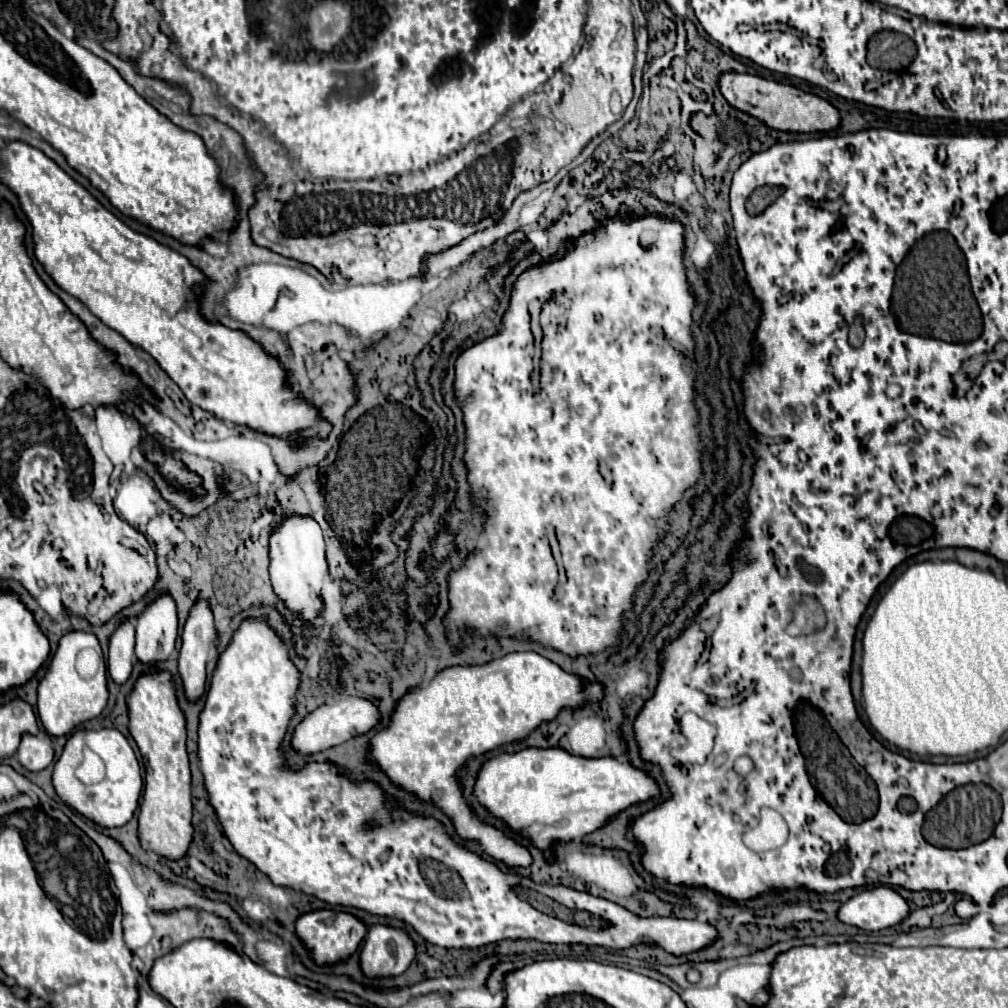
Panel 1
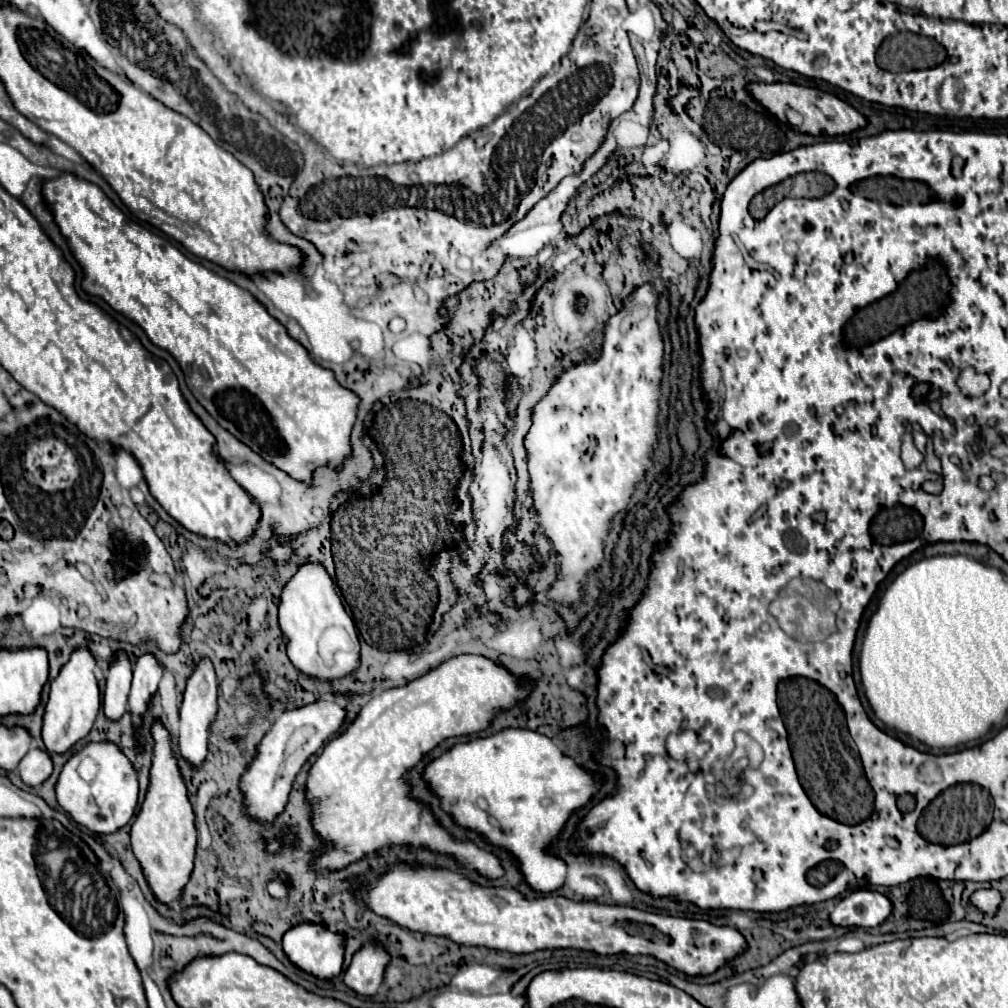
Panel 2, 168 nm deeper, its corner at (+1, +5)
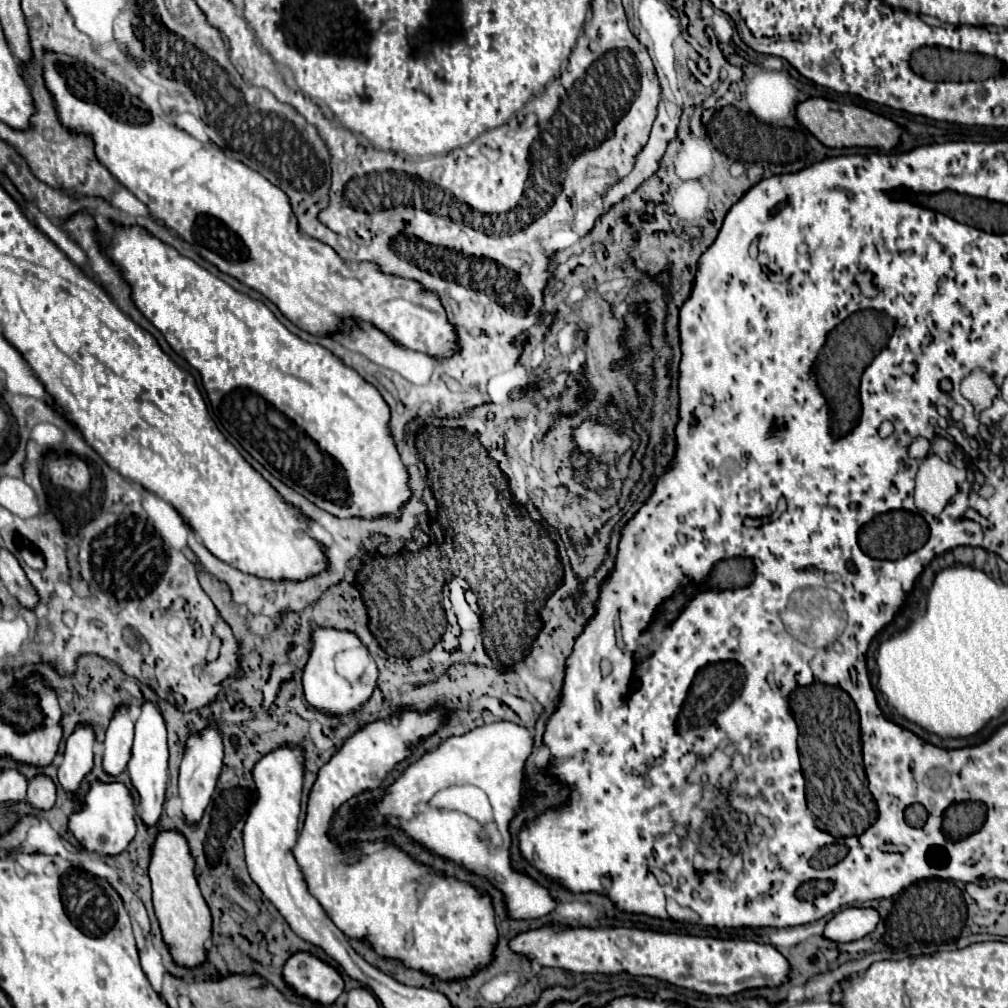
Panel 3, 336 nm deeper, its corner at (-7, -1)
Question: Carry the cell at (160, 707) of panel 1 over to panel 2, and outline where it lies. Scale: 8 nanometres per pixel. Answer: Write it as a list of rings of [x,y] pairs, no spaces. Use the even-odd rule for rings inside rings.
[[[160,719],[152,723],[150,733],[154,739],[150,785],[146,791],[146,799],[132,825],[132,849],[144,869],[144,875],[148,877],[152,893],[156,895],[158,901],[168,903],[180,897],[182,887],[186,885],[192,873],[196,827],[194,827],[194,811],[188,799],[188,789],[182,771],[178,767],[176,755],[172,751],[172,735],[162,725]]]

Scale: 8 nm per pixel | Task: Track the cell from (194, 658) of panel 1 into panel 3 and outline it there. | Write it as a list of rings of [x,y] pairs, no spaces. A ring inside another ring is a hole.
[[[210,725],[204,731],[200,731],[198,735],[188,739],[186,755],[182,759],[180,777],[178,777],[178,793],[180,793],[180,799],[182,799],[182,815],[184,815],[184,821],[188,825],[196,825],[202,819],[204,809],[210,803],[210,797],[214,793],[216,781],[218,781],[218,775],[220,775],[220,769],[222,769],[222,757],[224,757],[222,739],[220,739],[220,731],[218,731],[216,725]]]

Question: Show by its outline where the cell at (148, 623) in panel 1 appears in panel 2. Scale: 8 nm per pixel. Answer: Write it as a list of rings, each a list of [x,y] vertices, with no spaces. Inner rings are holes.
[[[146,653],[140,655],[134,663],[134,679],[132,679],[132,691],[130,691],[130,713],[136,717],[136,725],[140,723],[140,715],[146,711],[150,697],[156,693],[160,677],[164,673],[162,663],[156,659],[156,655]]]

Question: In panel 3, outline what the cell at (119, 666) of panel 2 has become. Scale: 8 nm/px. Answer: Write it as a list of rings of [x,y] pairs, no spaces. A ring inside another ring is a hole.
[[[120,707],[116,711],[104,741],[104,771],[110,777],[118,777],[122,771],[126,771],[126,765],[130,761],[130,749],[132,749],[132,735],[134,735],[134,723],[128,715],[128,707]]]

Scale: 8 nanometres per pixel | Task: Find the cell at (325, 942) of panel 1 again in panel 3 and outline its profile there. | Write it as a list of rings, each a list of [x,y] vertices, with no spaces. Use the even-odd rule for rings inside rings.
[[[310,953],[292,955],[284,965],[282,977],[296,997],[308,997],[324,1007],[332,1005],[344,991],[340,973]]]

